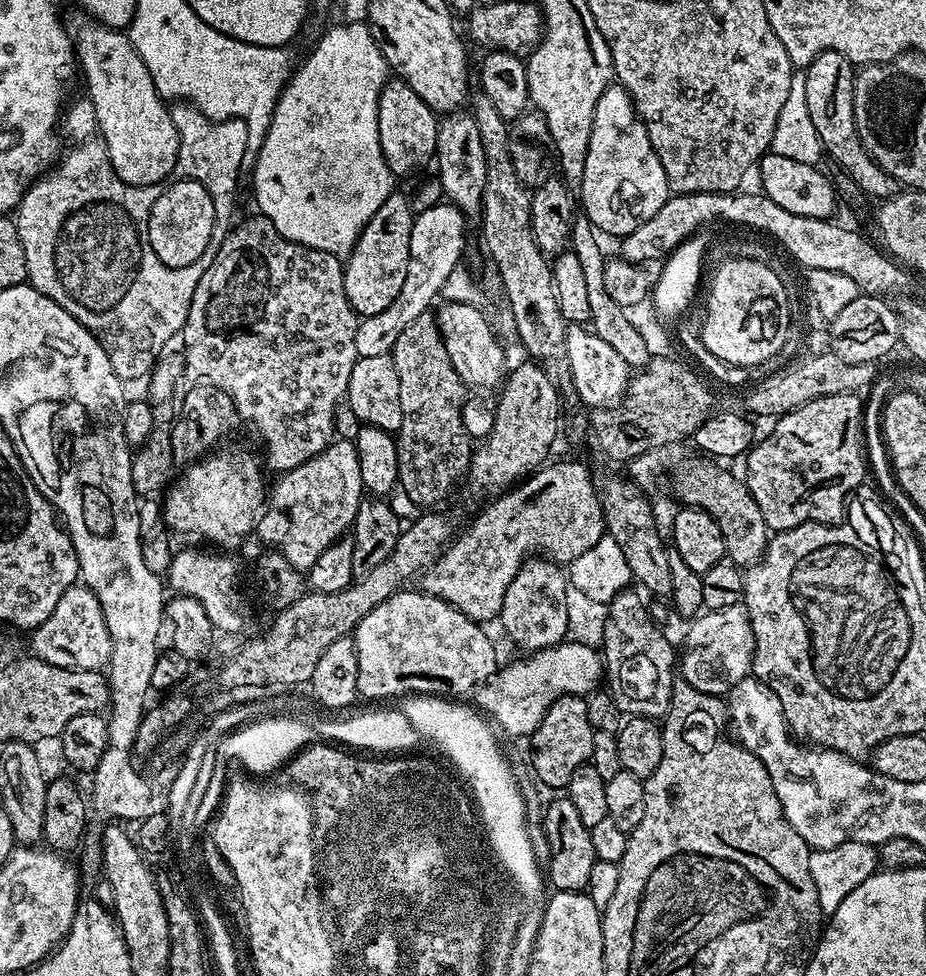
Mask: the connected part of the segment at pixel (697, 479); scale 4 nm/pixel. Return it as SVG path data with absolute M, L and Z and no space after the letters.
M696 454L693 460L681 459L670 472L672 492L681 500L681 505L700 508L715 518L724 535L727 559L741 566L751 566L764 555L770 530L762 518L762 510L758 510L758 502L754 502L750 494L747 483L743 479L735 480L720 464L723 463L700 454Z

